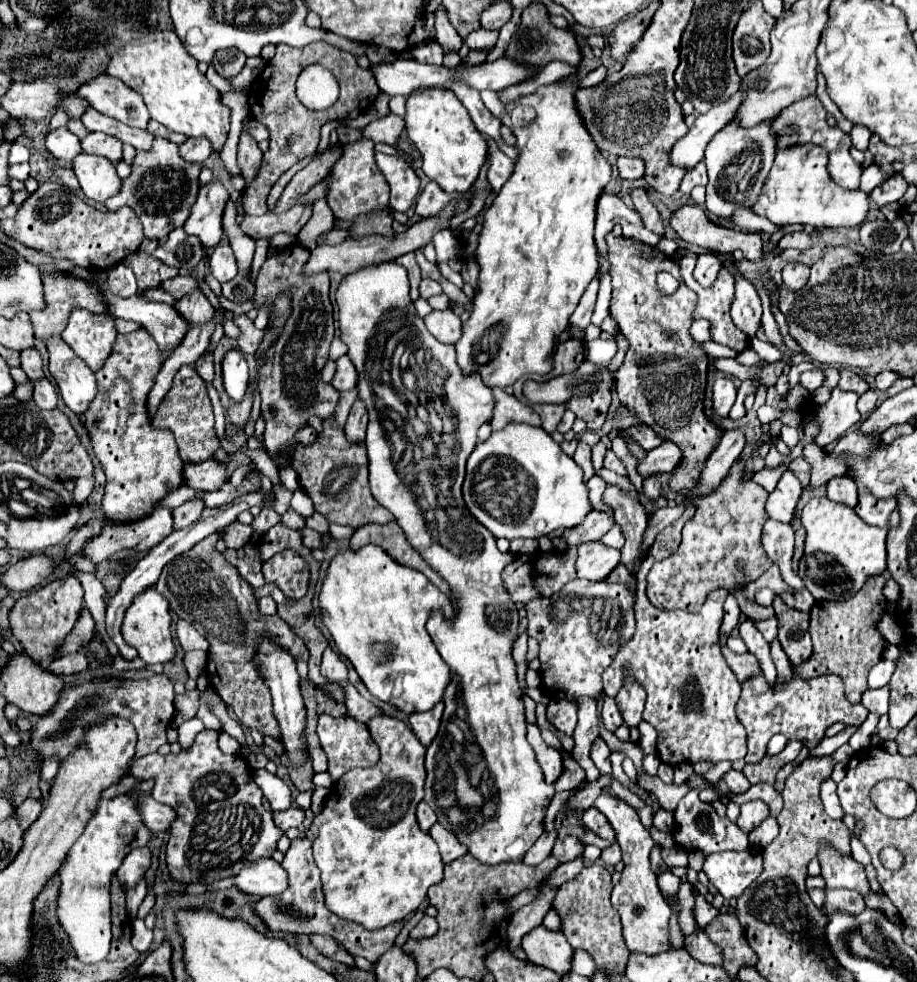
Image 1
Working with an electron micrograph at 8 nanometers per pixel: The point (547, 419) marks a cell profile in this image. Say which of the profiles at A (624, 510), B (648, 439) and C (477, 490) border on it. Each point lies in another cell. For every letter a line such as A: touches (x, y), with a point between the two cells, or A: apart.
A: apart
B: apart
C: touches (544, 430)

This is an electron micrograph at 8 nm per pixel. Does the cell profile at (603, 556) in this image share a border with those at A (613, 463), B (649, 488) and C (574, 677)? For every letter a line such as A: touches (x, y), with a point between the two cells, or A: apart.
A: apart
B: apart
C: touches (590, 580)

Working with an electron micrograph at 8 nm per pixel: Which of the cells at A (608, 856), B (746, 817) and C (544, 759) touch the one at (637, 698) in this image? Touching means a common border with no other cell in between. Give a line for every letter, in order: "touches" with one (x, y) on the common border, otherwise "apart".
A: apart
B: apart
C: apart

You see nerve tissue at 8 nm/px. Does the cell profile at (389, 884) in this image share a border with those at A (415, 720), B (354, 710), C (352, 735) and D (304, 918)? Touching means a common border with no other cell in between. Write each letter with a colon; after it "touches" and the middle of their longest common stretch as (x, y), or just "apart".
A: touches (416, 736)
B: touches (373, 717)
C: touches (365, 767)
D: touches (336, 912)

